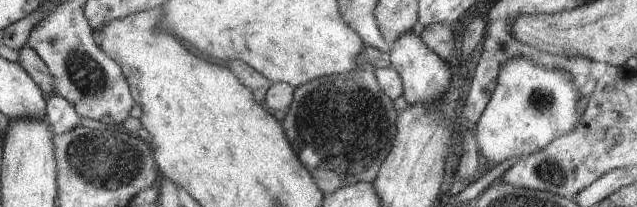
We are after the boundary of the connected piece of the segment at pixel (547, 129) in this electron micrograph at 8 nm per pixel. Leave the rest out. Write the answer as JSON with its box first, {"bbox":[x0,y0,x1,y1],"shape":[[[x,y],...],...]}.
{"bbox":[476,57,580,163],"shape":[[[528,57],[506,61],[497,79],[497,88],[488,108],[476,125],[478,152],[488,163],[520,160],[544,149],[550,141],[577,129],[580,120],[576,81],[570,73],[530,63]]]}

